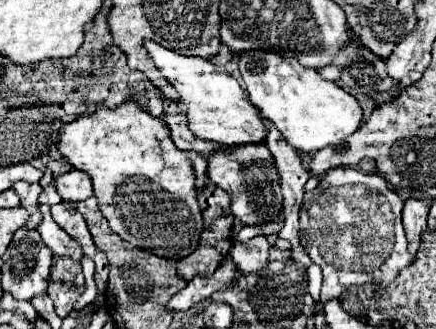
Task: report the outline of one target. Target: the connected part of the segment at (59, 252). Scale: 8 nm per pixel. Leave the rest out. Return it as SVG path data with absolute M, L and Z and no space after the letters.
M40 206L42 212L42 224L38 226L38 232L44 240L44 244L52 250L54 256L62 256L62 258L72 258L74 262L80 262L84 252L80 248L80 244L70 238L50 216L50 206Z

